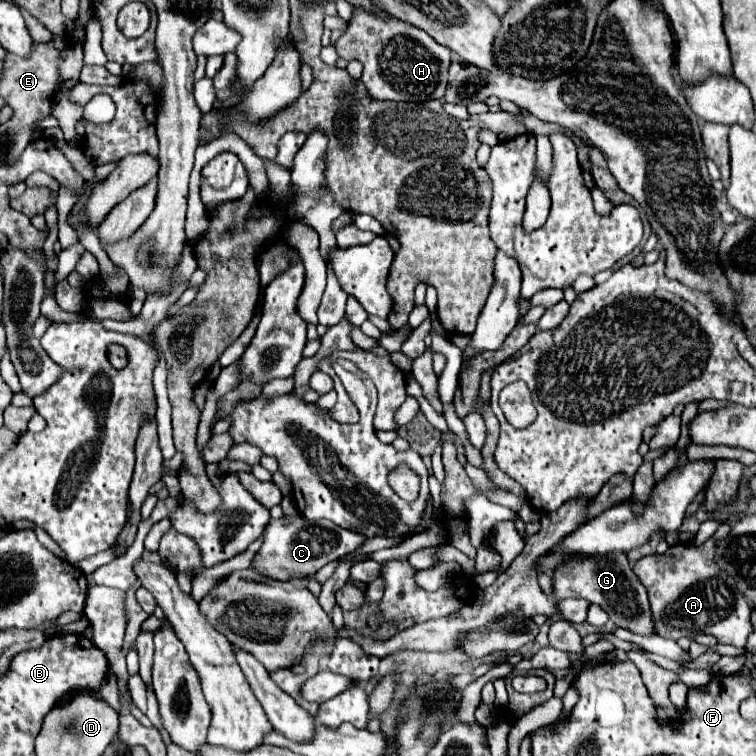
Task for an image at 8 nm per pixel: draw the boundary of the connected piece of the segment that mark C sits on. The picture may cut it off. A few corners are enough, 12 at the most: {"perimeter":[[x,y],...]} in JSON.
{"perimeter":[[270,520],[252,564],[306,580],[366,538],[330,520]]}

